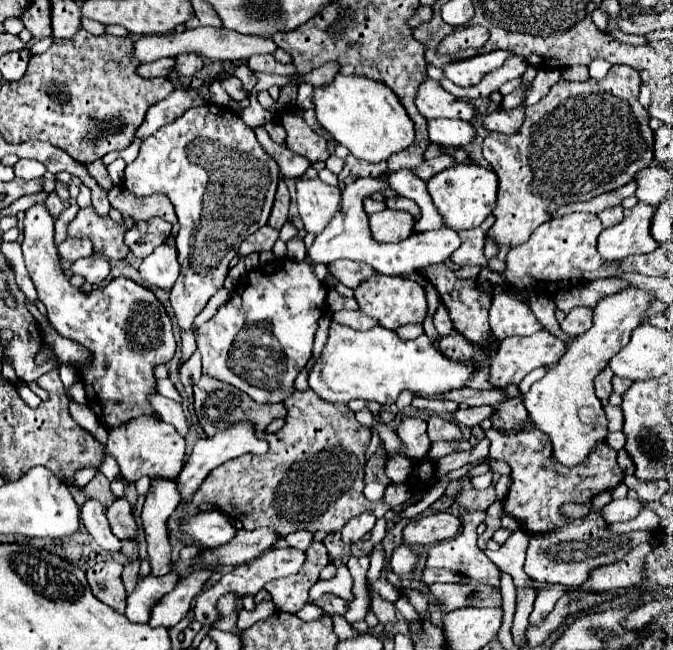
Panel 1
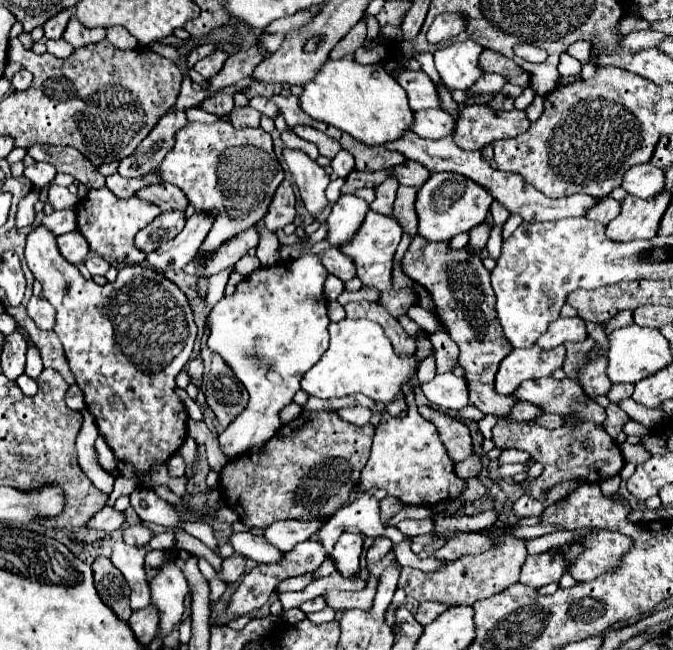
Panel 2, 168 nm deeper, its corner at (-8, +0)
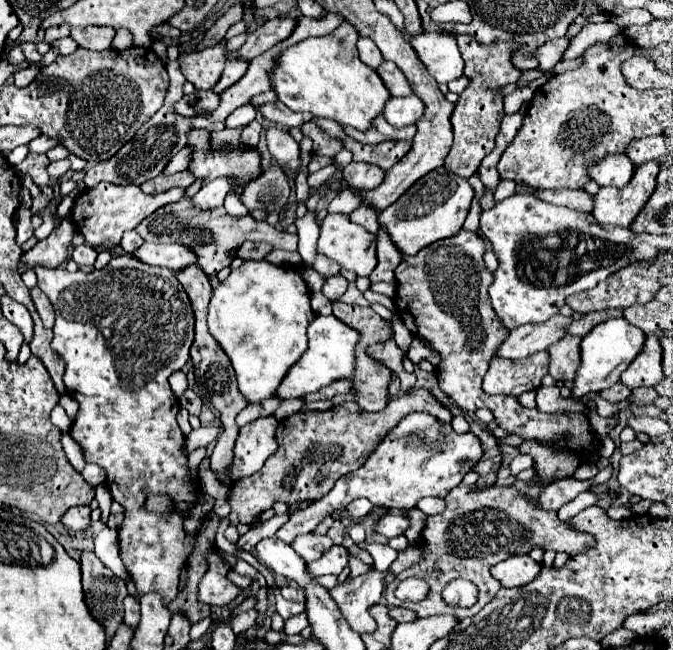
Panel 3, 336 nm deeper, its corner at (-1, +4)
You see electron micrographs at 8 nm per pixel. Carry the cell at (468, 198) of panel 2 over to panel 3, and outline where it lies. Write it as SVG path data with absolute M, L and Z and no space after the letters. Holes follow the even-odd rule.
M439 167L421 177L405 195L401 195L401 199L383 209L379 213L379 225L385 227L403 255L417 255L423 247L461 231L473 197L475 191L469 181L447 171L445 167Z

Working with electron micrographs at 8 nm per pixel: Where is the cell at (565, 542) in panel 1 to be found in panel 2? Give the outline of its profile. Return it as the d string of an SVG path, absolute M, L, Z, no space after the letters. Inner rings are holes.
M550 549L546 553L526 557L520 571L520 583L532 589L540 589L548 583L558 583L564 573L566 573L566 559L558 555L558 551Z

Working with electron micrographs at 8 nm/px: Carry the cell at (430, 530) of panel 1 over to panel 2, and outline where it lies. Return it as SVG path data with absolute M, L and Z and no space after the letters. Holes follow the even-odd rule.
M406 519L406 521L402 521L402 523L398 523L396 525L404 535L426 535L426 533L430 533L432 531L432 519L422 519L422 521L410 521L410 519Z

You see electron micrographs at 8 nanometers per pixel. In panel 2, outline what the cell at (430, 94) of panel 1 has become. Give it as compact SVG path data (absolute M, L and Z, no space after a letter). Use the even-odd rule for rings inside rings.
M404 69L404 71L400 71L400 75L396 75L396 81L404 87L412 111L440 107L436 83L424 71Z

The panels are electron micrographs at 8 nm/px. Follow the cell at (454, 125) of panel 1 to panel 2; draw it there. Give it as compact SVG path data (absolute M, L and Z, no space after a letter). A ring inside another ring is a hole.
M442 109L414 111L414 121L410 125L410 131L414 131L420 137L440 139L440 137L446 137L446 135L454 133L454 121Z

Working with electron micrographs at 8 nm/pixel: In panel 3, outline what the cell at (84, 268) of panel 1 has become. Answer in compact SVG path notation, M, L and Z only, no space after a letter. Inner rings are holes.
M79 245L73 251L73 261L77 265L93 265L95 259L97 259L97 251L93 247L89 247L89 245Z

